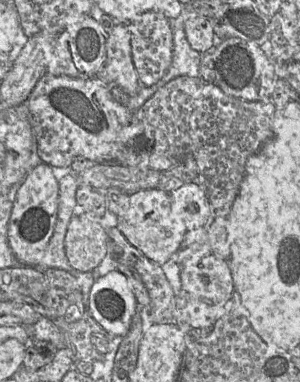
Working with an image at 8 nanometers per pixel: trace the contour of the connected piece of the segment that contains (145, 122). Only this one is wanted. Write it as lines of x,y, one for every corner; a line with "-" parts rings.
179,76
169,81
165,86
159,89
148,101
146,101
139,109
133,112
130,124
125,127
125,132
122,136
121,149
116,151
116,163
127,165
130,167
151,168
157,171
165,171
161,173
163,176
174,176
184,183
198,184
206,194
209,203
211,218
226,217
232,208
233,202
236,199
240,184
245,175
245,165
247,159
257,153
264,143
272,136
272,120
276,107
273,103
264,103
260,101
245,101
234,98
225,94
217,85
206,83
200,77

